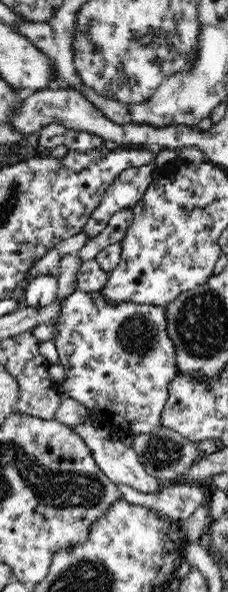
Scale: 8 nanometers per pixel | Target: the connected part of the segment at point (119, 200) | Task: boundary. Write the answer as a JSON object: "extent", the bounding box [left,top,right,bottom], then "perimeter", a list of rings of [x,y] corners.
{"extent":[83,161,156,240],"perimeter":[[[153,161],[143,166],[131,167],[117,176],[83,228],[88,234],[88,240],[95,238],[108,225],[113,214],[131,209],[143,198],[146,189],[151,185],[156,166]]]}

